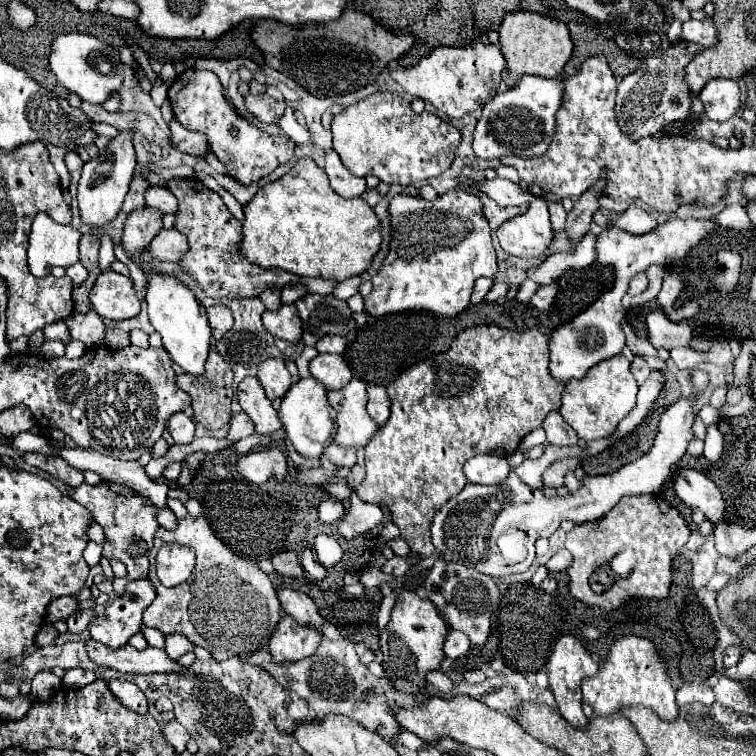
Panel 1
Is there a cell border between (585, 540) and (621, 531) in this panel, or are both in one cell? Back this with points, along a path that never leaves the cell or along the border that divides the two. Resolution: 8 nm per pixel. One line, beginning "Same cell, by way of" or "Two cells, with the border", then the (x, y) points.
Same cell, by way of (603, 536)

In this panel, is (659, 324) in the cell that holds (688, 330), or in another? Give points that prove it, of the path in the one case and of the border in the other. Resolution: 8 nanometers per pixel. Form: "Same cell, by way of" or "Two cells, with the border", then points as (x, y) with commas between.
Same cell, by way of (674, 331)

